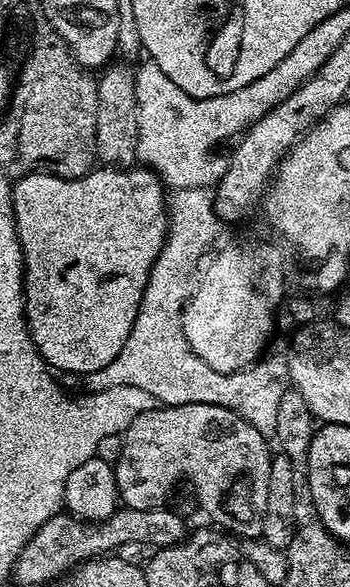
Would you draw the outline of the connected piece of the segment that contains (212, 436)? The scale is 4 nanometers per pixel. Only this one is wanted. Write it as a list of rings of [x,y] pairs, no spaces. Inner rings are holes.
[[[206,403],[175,405],[174,407],[158,405],[151,408],[150,411],[139,413],[135,417],[135,421],[131,421],[131,425],[121,435],[121,440],[123,441],[123,453],[119,457],[117,464],[115,464],[115,470],[117,473],[117,497],[124,506],[131,509],[165,507],[168,504],[169,494],[173,491],[173,486],[186,479],[193,486],[193,495],[197,498],[198,505],[218,523],[214,523],[218,528],[224,529],[226,532],[232,533],[241,539],[255,539],[260,536],[263,529],[263,517],[267,513],[267,477],[269,476],[269,461],[271,458],[271,450],[269,451],[270,440],[261,435],[259,429],[255,429],[247,421],[243,421],[243,417],[239,417],[234,411],[226,407],[207,405]]]

